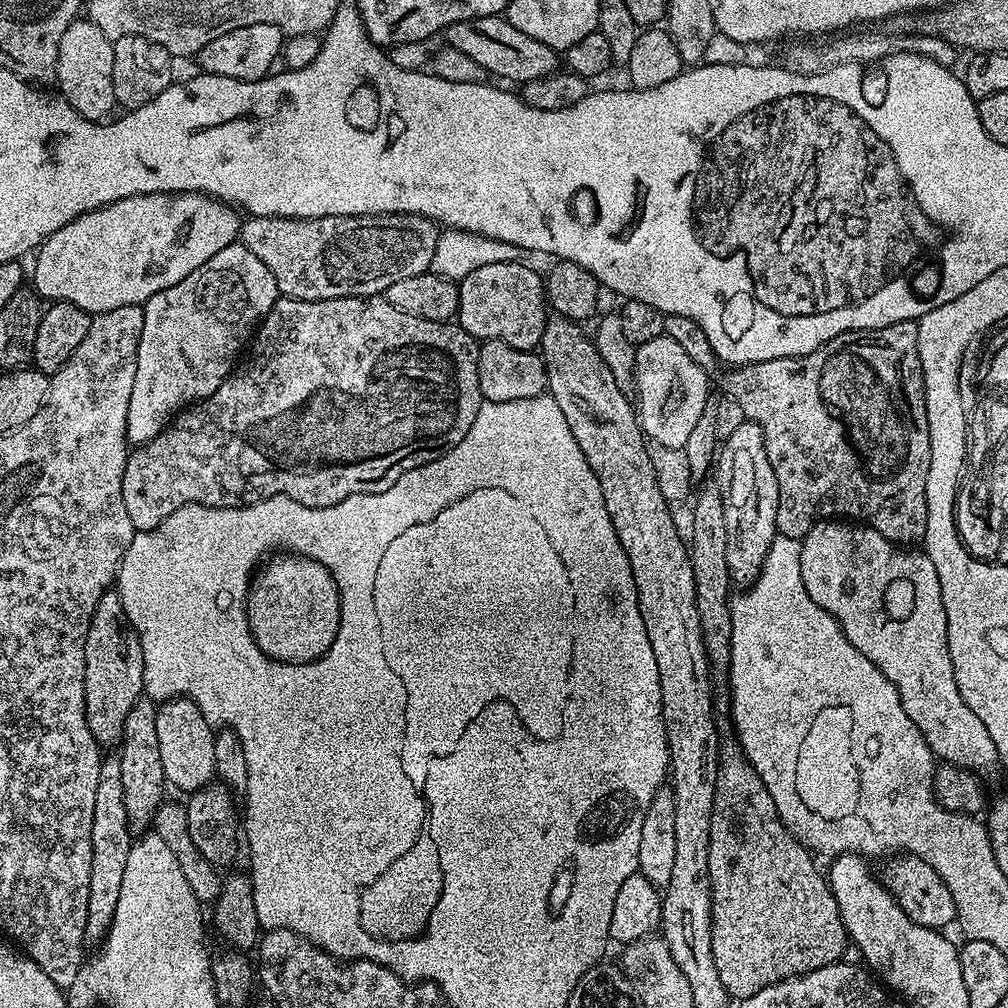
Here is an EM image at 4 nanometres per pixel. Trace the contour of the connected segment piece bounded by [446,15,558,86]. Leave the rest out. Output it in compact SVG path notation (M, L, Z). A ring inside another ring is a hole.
M503 15L479 16L477 20L463 20L451 24L446 29L447 47L462 50L462 54L474 58L485 70L485 73L497 72L504 80L513 80L516 86L522 86L534 78L551 76L557 71L558 53L556 49L546 46L546 42L537 42L534 38L522 34L522 30L514 30Z

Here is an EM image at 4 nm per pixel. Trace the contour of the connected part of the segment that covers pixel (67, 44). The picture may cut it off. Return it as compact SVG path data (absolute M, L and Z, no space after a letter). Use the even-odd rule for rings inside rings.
M77 18L70 26L66 26L66 34L62 34L62 42L58 42L55 83L60 84L59 95L63 96L66 102L70 102L70 106L74 106L74 110L78 110L78 114L82 114L85 120L103 121L111 117L112 108L117 107L114 94L113 43L110 37L102 34L102 30L98 30L98 26L94 26L94 22L87 18Z

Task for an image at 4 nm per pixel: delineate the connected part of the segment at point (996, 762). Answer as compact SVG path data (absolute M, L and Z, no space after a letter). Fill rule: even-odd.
M836 518L817 520L816 525L800 541L800 549L802 550L802 586L806 586L806 594L810 598L814 598L814 602L818 602L818 606L822 606L822 610L826 610L835 618L838 626L846 634L846 638L854 646L854 650L858 650L860 655L865 656L868 663L873 664L877 672L886 674L886 678L890 678L894 690L898 690L898 698L902 702L902 710L906 710L906 718L910 718L910 722L914 722L914 726L918 726L922 738L926 738L937 761L952 764L956 768L971 768L981 778L987 778L987 776L994 775L996 771L1001 771L998 746L994 746L994 738L990 738L990 730L986 730L982 718L978 718L978 714L974 714L974 710L970 710L970 706L966 706L966 702L958 690L958 682L954 682L954 666L950 662L950 650L948 649L946 606L942 602L942 590L938 582L938 570L934 570L933 557L931 555L923 556L922 553L916 552L920 550L909 550L907 547L893 544L878 530L867 527L863 523L841 522Z

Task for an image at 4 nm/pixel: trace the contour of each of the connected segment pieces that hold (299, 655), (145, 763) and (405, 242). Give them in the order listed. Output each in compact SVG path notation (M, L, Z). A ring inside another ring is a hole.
M268 544L268 564L264 568L252 568L252 592L244 596L244 624L256 632L256 628L284 628L284 632L268 632L268 636L284 636L284 648L264 648L268 656L284 656L284 668L296 668L296 672L308 672L308 668L316 668L316 656L324 660L324 652L336 644L336 636L340 636L340 588L336 588L336 580L328 580L324 572L316 572L316 568L300 568L300 564L276 564L276 556L288 556L288 560L300 560L300 564L308 564L312 556L304 556L304 552L296 552L296 548L272 548Z
M141 694L126 713L118 755L122 766L122 791L126 794L128 828L134 834L144 834L152 827L152 820L161 802L165 801L166 781L162 770L162 754L158 747L157 701Z
M409 212L309 220L248 216L241 223L238 240L274 274L281 297L333 300L339 296L378 296L401 278L429 271L440 233L436 221Z

